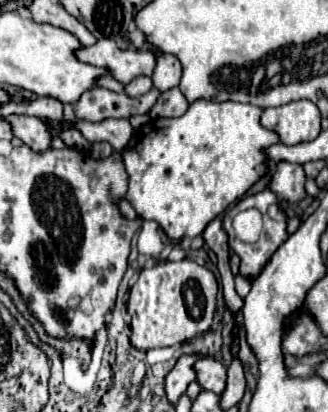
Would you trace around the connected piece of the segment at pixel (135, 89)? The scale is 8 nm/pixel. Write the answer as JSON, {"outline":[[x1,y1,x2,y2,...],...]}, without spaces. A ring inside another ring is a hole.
{"outline":[[138,76,136,80,132,80,130,84,124,86,124,92,126,92,128,96,136,98,136,96,142,96,144,92,148,92,150,88,152,88,152,80,150,80,148,76]]}

